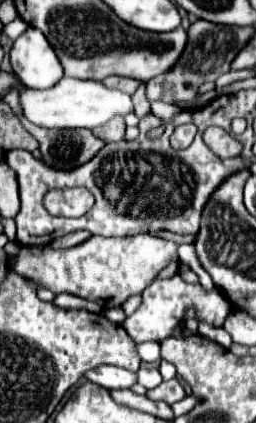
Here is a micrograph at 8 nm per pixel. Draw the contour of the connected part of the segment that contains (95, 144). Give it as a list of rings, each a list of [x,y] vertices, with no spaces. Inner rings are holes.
[[[25,118],[21,124],[39,140],[43,162],[61,170],[71,170],[89,162],[97,150],[105,146],[105,142],[95,138],[91,130],[47,130],[33,126]]]

